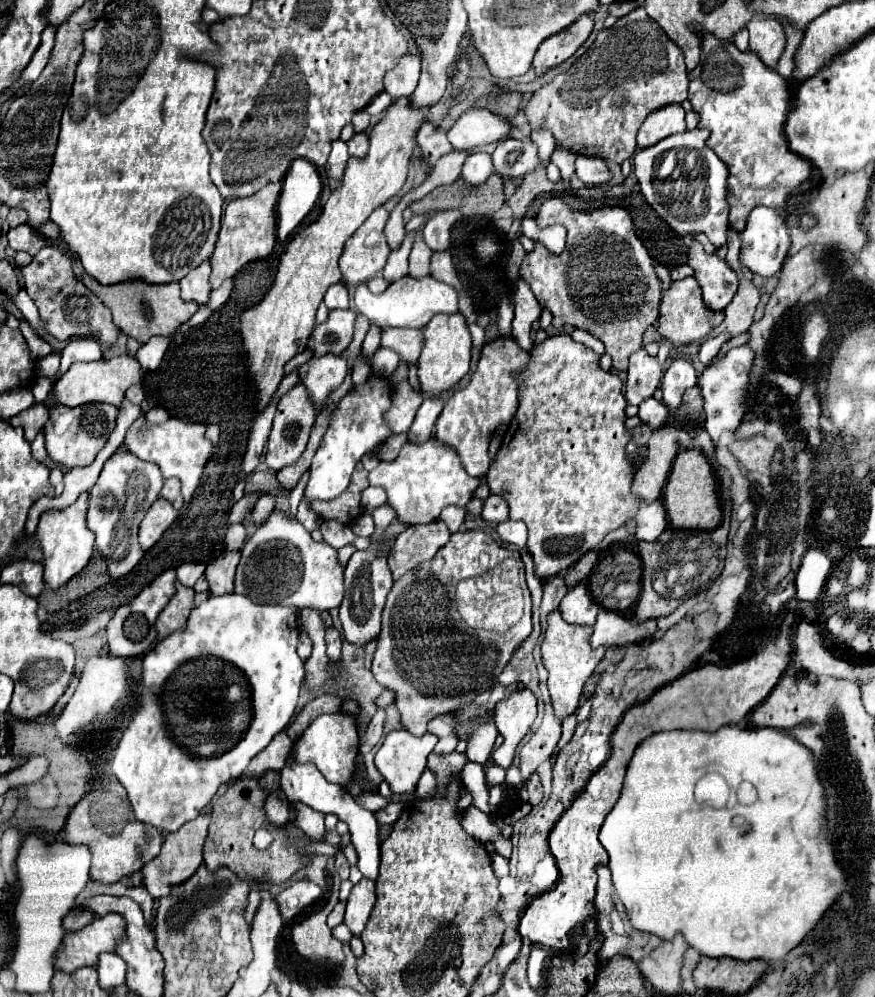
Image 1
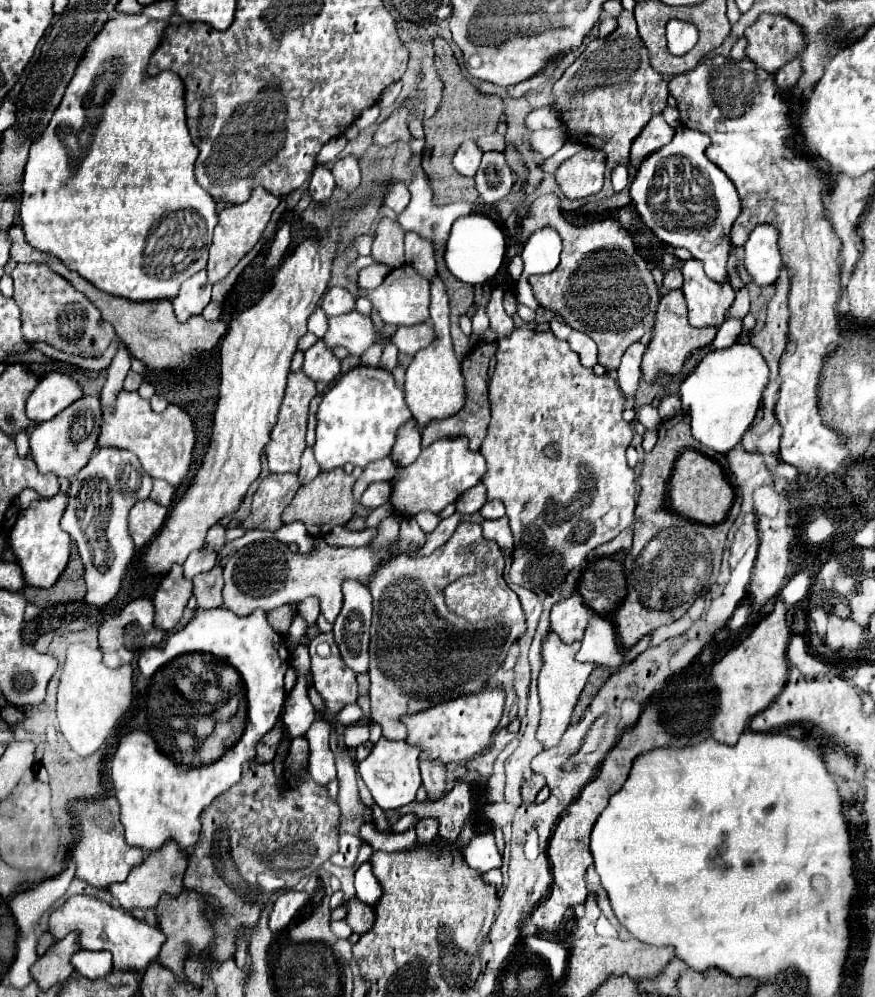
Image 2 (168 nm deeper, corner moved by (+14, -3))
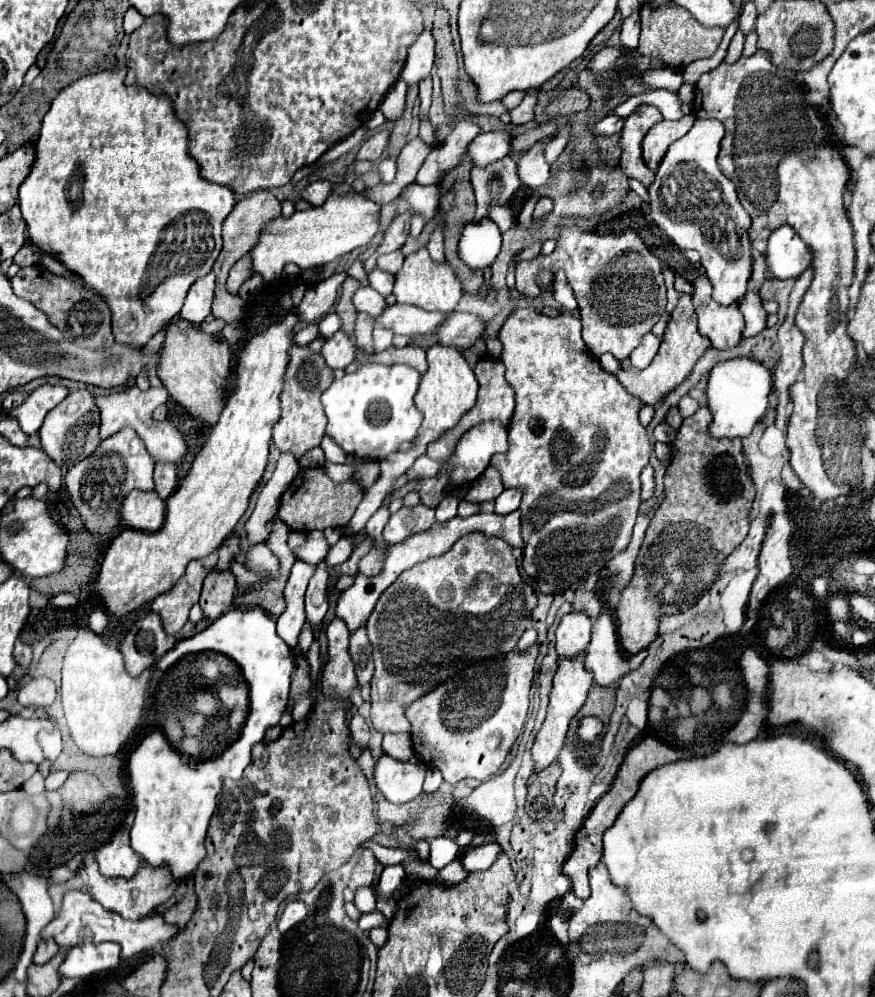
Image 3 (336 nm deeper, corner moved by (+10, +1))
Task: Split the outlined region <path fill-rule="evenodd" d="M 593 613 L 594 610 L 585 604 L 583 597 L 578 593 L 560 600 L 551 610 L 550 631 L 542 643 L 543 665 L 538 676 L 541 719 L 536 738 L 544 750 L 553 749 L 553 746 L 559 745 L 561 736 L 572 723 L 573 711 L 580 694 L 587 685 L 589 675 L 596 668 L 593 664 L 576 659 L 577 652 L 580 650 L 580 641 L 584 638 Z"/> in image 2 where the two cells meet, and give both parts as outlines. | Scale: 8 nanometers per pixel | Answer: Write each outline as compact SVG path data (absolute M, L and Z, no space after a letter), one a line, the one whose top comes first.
M575 593L553 605L550 631L557 634L565 644L581 641L593 613L594 610L585 604L583 597Z
M549 631L544 637L542 643L543 665L538 676L541 719L536 732L537 741L541 743L544 750L553 749L553 746L559 745L561 736L567 730L567 726L572 723L573 711L580 694L587 685L589 675L596 668L593 664L576 659L579 650L580 641L565 644L552 631Z

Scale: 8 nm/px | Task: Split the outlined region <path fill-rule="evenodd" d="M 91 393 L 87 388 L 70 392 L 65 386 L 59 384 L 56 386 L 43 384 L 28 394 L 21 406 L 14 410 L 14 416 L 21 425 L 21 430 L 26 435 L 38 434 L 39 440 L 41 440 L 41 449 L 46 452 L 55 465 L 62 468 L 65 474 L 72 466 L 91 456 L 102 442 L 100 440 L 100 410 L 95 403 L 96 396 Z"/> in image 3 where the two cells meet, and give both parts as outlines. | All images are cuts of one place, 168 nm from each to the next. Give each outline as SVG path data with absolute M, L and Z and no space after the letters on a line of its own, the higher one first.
M43 384L37 390L33 390L21 406L14 410L14 416L21 425L21 430L26 435L38 434L45 416L63 402L69 393L70 391L65 386L59 384L56 386Z
M87 388L70 392L63 402L45 416L43 425L38 430L41 449L55 465L62 468L65 474L72 466L91 456L102 442L100 440L100 410L95 403L96 396L91 393Z

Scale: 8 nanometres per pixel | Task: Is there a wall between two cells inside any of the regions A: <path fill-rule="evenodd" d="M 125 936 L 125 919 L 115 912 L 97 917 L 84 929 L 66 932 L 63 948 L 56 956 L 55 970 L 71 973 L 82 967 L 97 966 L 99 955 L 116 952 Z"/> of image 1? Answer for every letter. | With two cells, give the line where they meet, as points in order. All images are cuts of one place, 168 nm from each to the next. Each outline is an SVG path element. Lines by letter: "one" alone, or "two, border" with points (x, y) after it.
A: one

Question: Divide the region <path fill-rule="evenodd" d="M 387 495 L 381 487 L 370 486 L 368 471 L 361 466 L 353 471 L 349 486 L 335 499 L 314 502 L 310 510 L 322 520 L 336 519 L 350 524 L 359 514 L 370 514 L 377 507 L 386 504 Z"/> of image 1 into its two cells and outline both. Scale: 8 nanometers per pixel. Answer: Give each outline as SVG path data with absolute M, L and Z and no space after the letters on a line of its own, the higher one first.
M361 466L353 471L349 486L335 499L327 502L314 502L310 510L322 520L336 519L341 523L350 524L362 514L360 499L362 491L370 487L368 471Z
M370 486L361 493L360 506L362 514L370 514L377 507L386 504L387 495L381 487Z

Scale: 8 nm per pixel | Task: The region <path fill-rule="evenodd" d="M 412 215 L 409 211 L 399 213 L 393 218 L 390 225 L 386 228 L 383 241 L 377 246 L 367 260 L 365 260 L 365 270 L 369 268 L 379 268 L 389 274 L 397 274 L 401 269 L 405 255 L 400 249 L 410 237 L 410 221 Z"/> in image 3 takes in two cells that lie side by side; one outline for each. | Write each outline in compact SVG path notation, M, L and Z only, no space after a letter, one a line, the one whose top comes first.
M409 211L402 214L399 213L399 215L393 218L390 225L386 228L383 241L365 260L365 270L376 267L376 260L379 255L390 254L403 247L407 238L410 237L411 218L412 215Z
M396 250L396 252L390 254L379 255L376 260L376 267L379 270L383 270L383 272L394 275L401 269L404 258L406 257L400 250Z

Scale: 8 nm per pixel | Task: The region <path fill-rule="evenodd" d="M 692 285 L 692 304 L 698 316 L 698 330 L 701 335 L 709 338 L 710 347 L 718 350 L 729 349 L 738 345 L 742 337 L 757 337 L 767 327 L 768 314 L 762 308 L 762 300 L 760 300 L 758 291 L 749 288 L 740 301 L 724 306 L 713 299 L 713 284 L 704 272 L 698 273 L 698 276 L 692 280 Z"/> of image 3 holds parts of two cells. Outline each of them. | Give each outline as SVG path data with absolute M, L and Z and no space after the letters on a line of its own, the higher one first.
M700 271L692 280L692 304L698 316L698 330L709 338L710 347L726 350L742 340L744 319L738 302L724 306L713 299L713 284L707 274Z
M749 288L744 297L738 301L738 308L744 319L742 337L757 337L767 327L768 318L768 314L762 308L758 291Z

